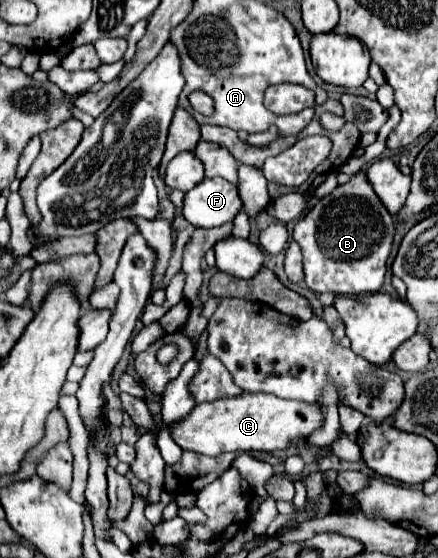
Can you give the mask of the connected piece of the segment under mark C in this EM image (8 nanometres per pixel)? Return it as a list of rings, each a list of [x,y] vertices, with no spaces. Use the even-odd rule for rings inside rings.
[[[241,393],[231,399],[219,399],[211,403],[199,403],[171,433],[181,449],[221,455],[225,451],[277,451],[303,443],[313,431],[323,429],[325,407],[319,403],[279,399],[271,393]]]

